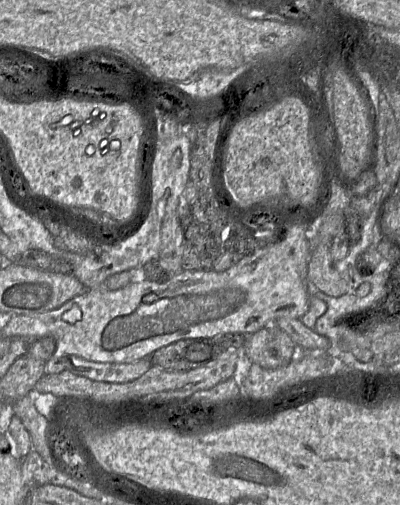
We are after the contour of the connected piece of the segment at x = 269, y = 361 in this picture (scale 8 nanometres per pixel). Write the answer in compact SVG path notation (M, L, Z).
M269 325L246 336L244 352L266 369L278 369L292 361L295 343L287 333Z

